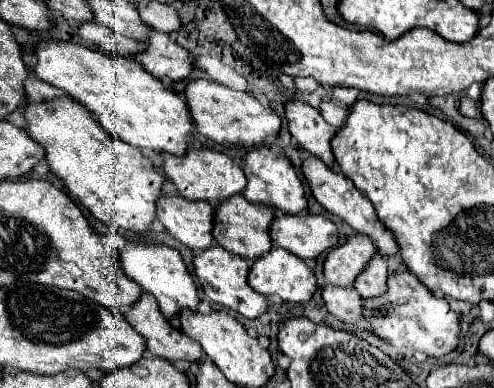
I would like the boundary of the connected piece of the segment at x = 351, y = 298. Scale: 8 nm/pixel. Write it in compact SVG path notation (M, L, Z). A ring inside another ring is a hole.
M330 286L322 288L322 300L330 314L334 314L342 322L362 320L360 312L360 294L348 286Z

